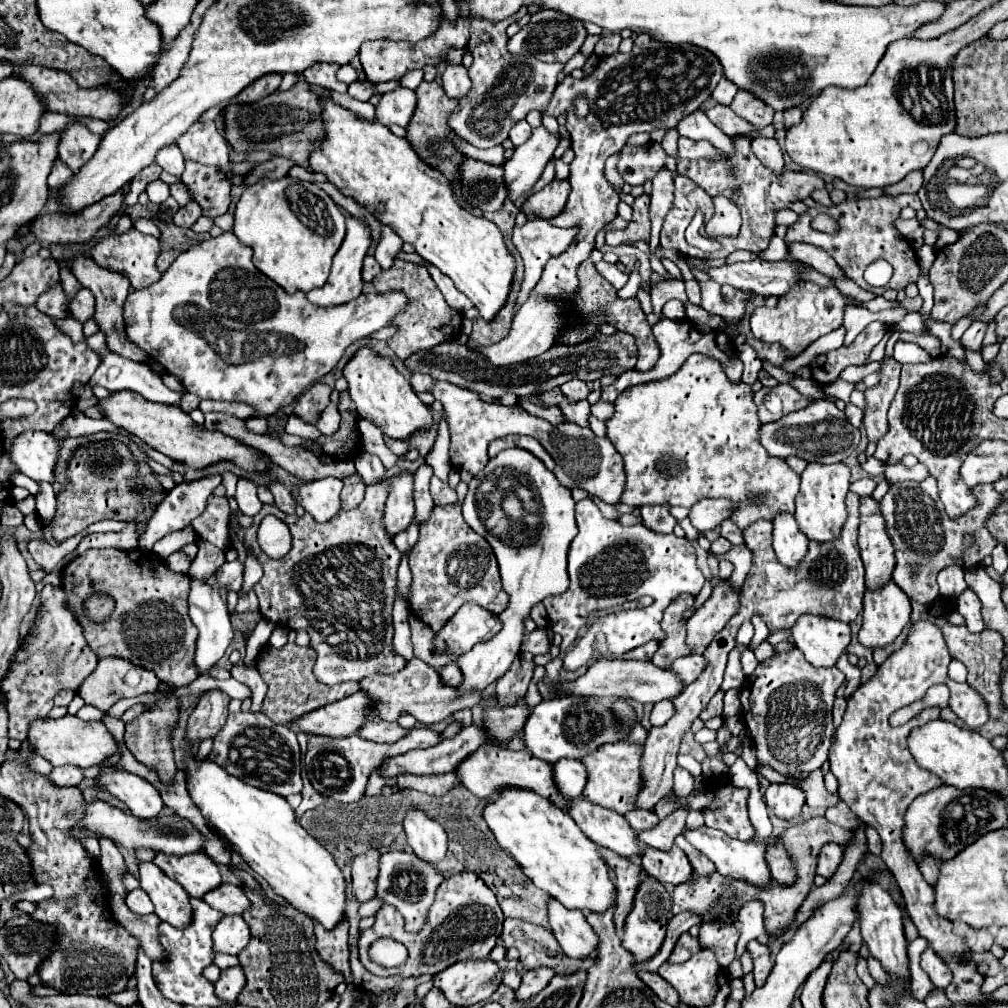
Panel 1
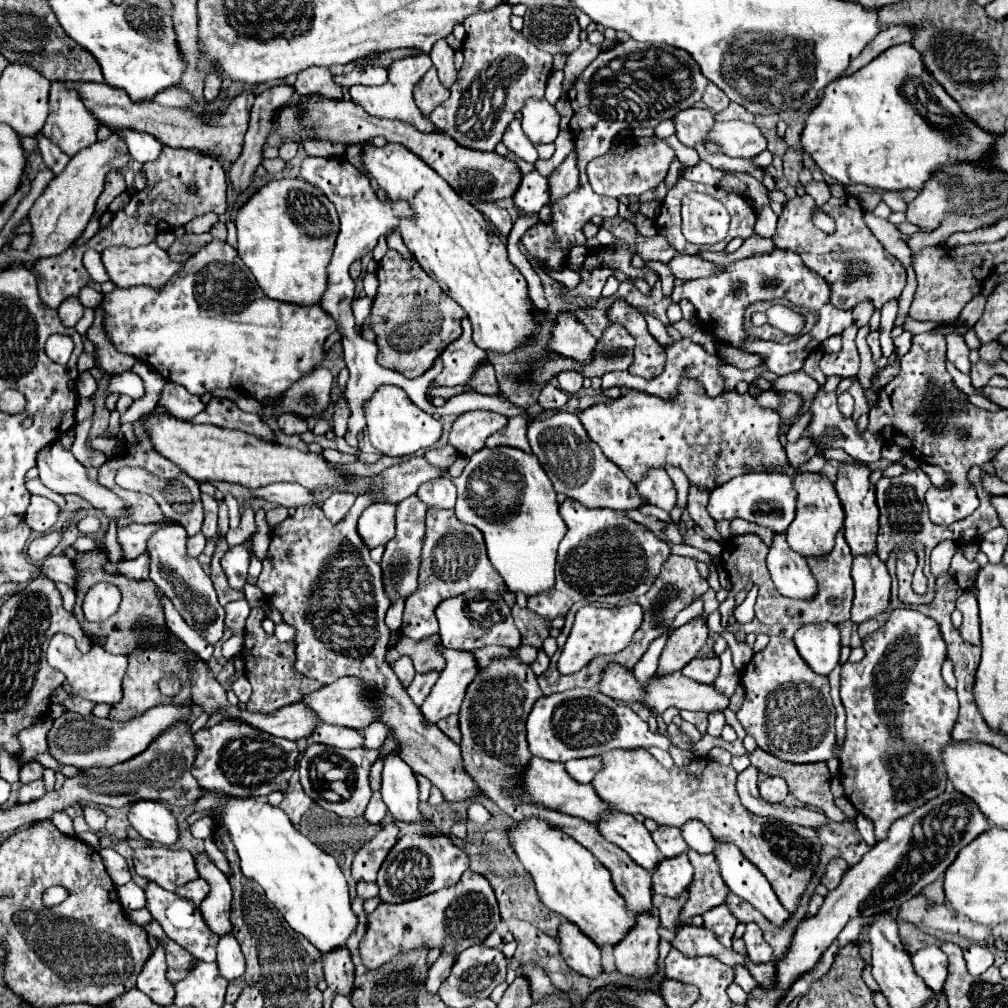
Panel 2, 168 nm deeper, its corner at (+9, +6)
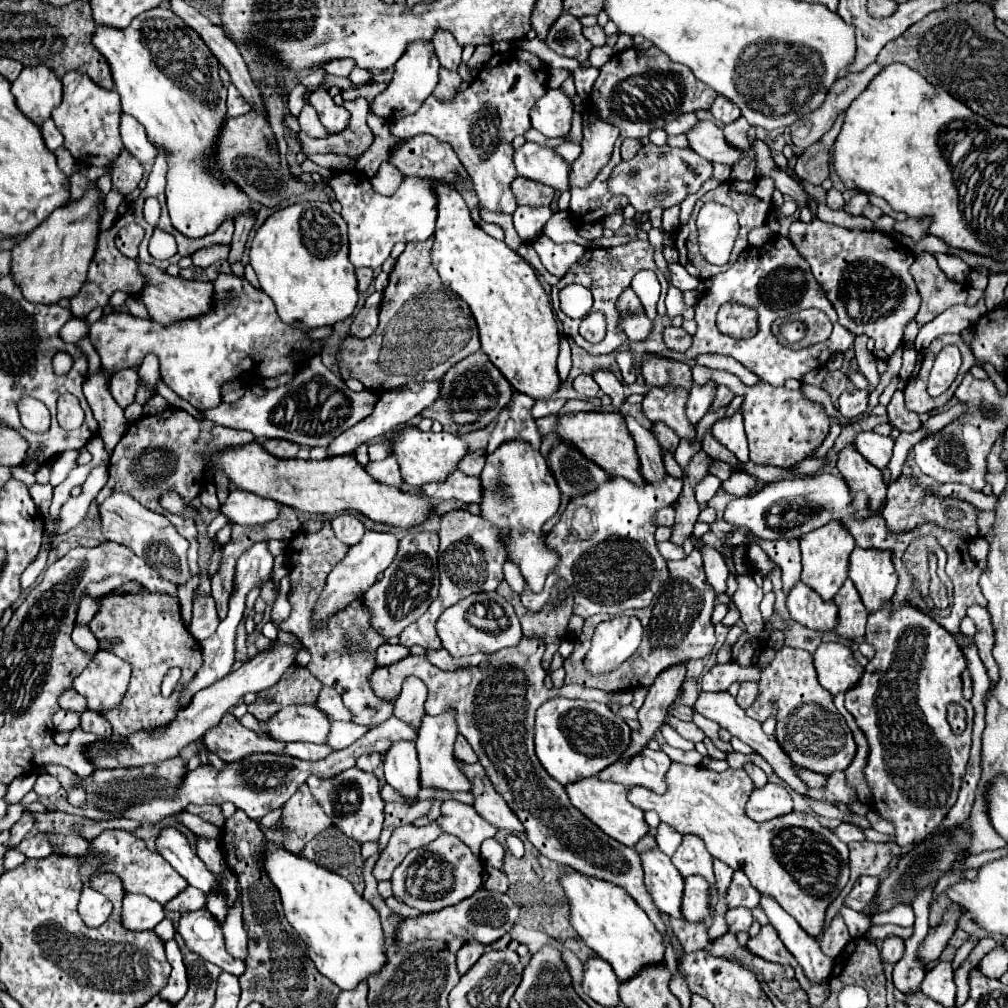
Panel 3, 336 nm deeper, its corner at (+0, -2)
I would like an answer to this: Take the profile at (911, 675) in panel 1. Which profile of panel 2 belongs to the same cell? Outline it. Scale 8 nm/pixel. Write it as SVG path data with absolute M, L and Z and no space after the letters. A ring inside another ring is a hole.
M896 609L884 627L864 639L862 647L866 657L858 663L844 663L842 667L840 699L846 709L846 737L842 745L834 745L834 757L840 763L844 795L858 813L874 823L876 841L882 841L896 819L946 789L948 781L940 751L952 741L950 731L958 719L958 697L940 675L942 661L946 659L946 643L938 625L924 613Z

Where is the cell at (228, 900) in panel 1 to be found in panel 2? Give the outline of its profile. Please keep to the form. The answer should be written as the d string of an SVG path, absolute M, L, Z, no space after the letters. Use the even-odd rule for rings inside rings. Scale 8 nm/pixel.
M194 879L192 883L182 885L176 893L194 901L194 905L200 905L208 897L208 883L204 883L204 879Z

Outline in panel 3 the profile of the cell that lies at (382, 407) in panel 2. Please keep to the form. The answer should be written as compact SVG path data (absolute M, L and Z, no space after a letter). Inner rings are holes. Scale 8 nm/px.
M405 427L399 431L391 441L391 451L397 455L401 475L405 483L411 487L423 487L425 483L441 483L441 479L447 479L461 459L469 453L469 445L459 437L451 433L433 433L433 431L419 431L417 427Z

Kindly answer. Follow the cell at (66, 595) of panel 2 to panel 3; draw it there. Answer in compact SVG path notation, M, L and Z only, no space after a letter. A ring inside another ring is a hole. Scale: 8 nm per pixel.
M83 625L83 627L75 627L75 631L73 631L73 643L77 645L77 647L81 647L87 655L95 655L97 651L99 651L99 645L97 645L97 639L93 637L93 633L89 631L89 627L87 625Z

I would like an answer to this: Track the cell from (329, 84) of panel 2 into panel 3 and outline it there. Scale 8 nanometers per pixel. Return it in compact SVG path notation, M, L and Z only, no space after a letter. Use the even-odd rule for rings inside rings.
M317 89L311 95L311 105L317 109L319 119L323 123L323 127L327 129L327 133L337 133L345 129L345 123L349 123L349 111L335 105L331 95L325 89Z

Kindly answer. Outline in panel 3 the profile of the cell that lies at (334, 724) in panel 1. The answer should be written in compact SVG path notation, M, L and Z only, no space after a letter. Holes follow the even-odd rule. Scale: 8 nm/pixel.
M227 713L217 727L207 731L203 741L223 763L235 763L253 753L283 753L285 749L285 743L277 743L269 735L245 729L231 713Z

